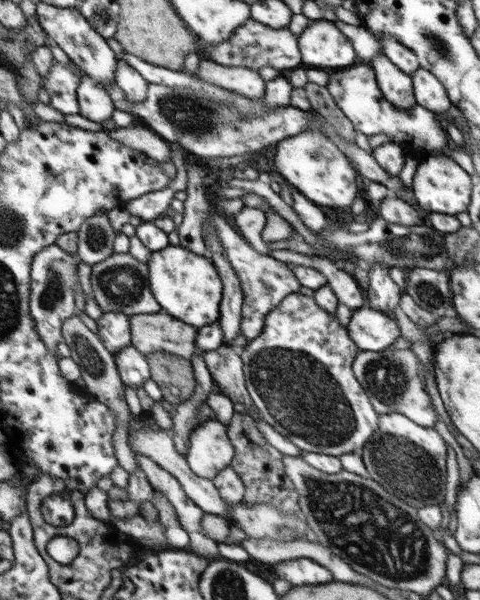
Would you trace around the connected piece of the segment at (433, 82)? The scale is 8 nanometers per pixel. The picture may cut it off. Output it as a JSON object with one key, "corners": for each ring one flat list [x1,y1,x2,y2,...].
{"corners":[[419,66,410,76,416,104,433,110,435,113,447,111,451,107,452,103,444,85,433,73]]}

